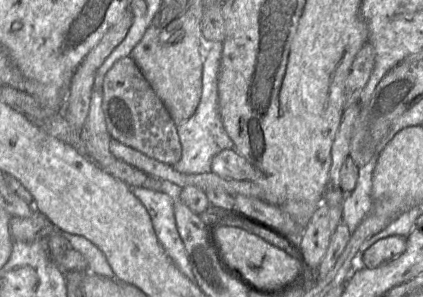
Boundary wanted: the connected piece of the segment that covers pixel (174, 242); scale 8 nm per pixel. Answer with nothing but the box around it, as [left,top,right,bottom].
[131,184,194,280]

